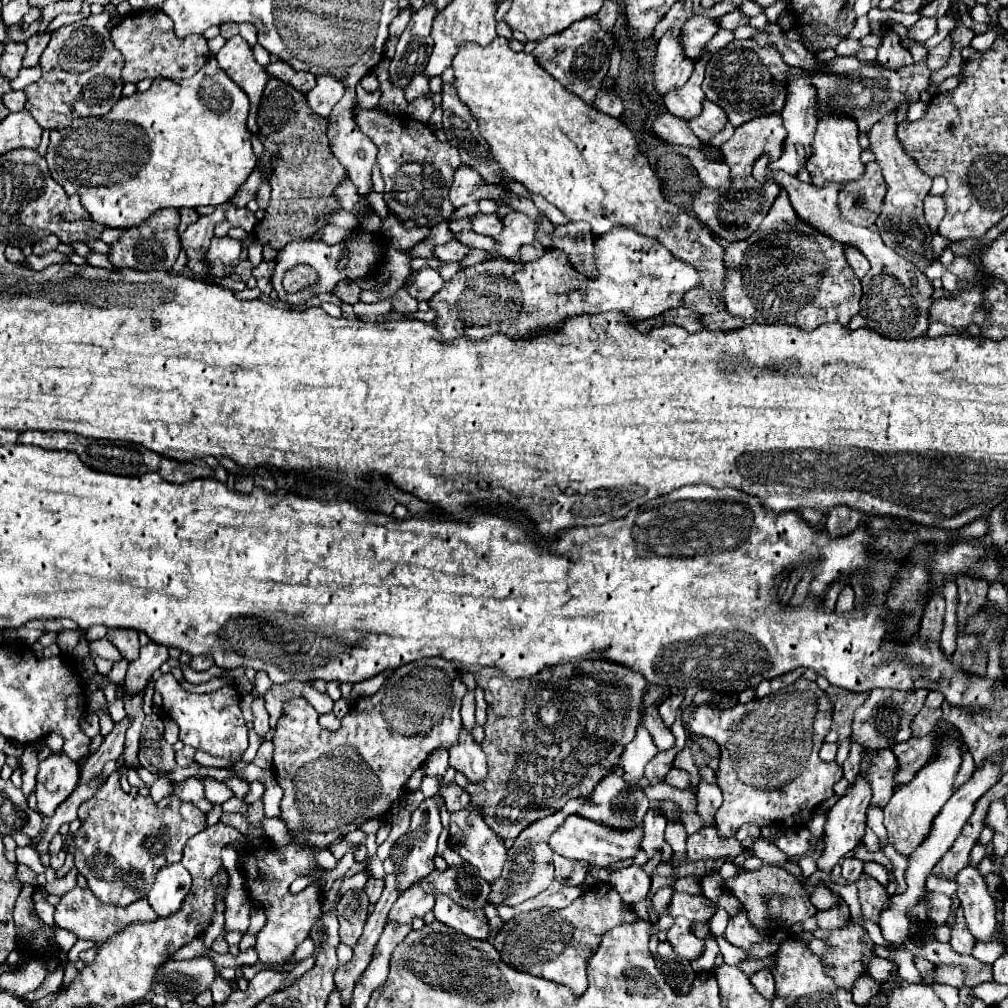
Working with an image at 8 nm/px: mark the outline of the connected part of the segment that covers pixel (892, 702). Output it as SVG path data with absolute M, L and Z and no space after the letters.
M876 689L870 691L870 697L862 707L854 713L852 723L852 737L864 747L864 749L888 749L896 743L908 741L912 737L910 723L918 715L918 711L924 707L928 689L918 691L892 691L892 689Z

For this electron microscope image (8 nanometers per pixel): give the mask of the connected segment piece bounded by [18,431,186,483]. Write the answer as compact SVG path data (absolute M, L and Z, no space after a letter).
M24 431L20 433L20 443L32 443L38 445L42 449L52 449L52 451L60 451L60 449L68 449L74 451L80 461L94 469L94 471L102 471L102 473L110 473L110 475L122 475L122 477L134 477L134 475L144 475L144 473L158 473L162 479L166 481L176 481L176 483L184 483L186 481L186 473L182 469L174 469L174 465L170 465L168 461L160 461L158 453L152 453L150 449L142 447L142 445L134 445L134 443L124 443L124 441L106 441L106 439L88 439L76 433L44 433L44 431Z

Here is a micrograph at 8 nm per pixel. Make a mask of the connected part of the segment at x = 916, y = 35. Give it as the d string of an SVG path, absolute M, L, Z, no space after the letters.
M920 17L910 29L908 29L908 37L916 39L918 43L924 43L926 39L930 39L932 35L936 35L936 19L934 17Z

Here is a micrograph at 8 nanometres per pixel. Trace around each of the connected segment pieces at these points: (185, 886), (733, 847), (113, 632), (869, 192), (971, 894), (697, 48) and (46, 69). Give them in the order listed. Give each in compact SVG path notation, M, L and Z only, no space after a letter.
M172 863L156 875L156 881L148 893L148 901L160 917L168 917L170 913L176 913L180 909L180 903L184 901L188 891L190 891L188 871L184 869L182 863Z
M702 827L694 833L694 837L688 837L686 843L688 859L700 861L700 859L722 859L722 857L736 857L744 851L744 847L738 843L736 837L724 839L720 837L716 827Z
M108 629L108 641L112 641L118 651L124 655L124 659L132 661L138 655L140 643L138 643L138 633L134 629Z
M878 161L866 163L864 175L856 181L846 183L838 193L838 207L844 219L856 225L870 225L880 213L884 199L884 177Z
M966 867L958 871L958 897L962 901L964 917L968 923L968 929L976 941L990 943L996 941L998 935L998 921L996 921L996 905L990 897L984 877L978 869Z
M698 15L692 17L684 27L682 27L682 43L684 43L684 51L690 57L698 57L700 51L706 47L706 43L718 33L720 23L718 19L710 17L710 15Z
M106 13L92 15L72 25L60 27L52 33L48 47L40 57L40 81L24 87L28 97L26 109L36 117L44 129L68 127L78 117L106 115L122 97L122 55L112 47L110 31L106 29L110 17Z

